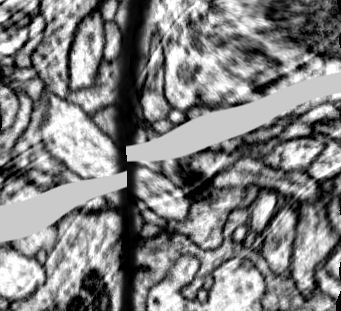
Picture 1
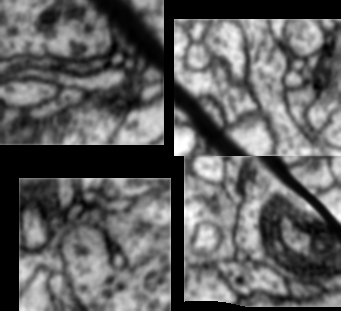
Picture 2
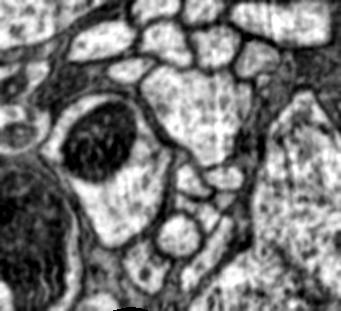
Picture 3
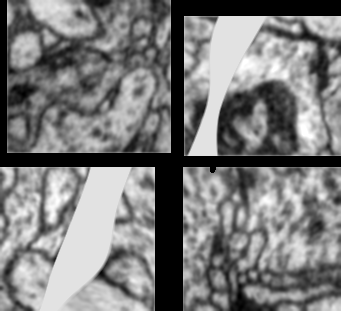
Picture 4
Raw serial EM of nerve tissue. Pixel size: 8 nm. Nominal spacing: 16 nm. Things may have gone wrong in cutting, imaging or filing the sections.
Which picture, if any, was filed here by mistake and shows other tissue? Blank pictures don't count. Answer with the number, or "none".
3

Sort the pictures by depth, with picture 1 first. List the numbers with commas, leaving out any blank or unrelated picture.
1, 4, 2

